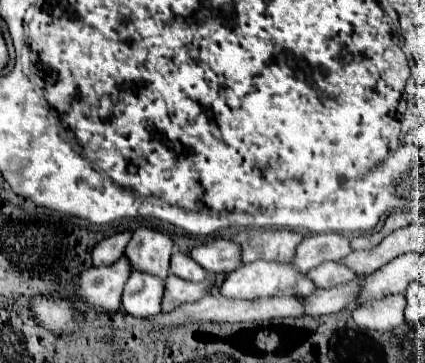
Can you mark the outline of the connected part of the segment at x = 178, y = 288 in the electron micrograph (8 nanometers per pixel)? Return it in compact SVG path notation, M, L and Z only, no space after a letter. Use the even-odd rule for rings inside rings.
M168 275L162 311L168 313L168 311L172 311L184 303L194 303L194 301L202 299L204 295L212 293L212 289L214 289L214 275L208 275L200 283L188 283L186 279L180 279L176 275Z

